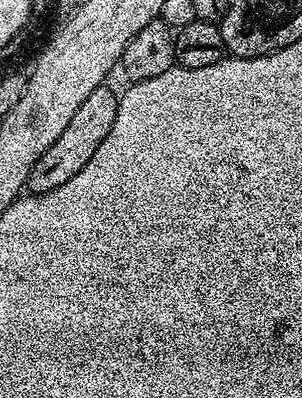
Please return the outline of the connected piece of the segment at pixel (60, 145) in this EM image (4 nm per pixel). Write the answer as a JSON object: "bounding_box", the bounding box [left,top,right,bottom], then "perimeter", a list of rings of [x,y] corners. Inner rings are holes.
{"bounding_box":[26,85,119,196],"perimeter":[[[110,85],[93,89],[93,93],[89,93],[89,97],[85,97],[85,101],[81,101],[77,113],[73,113],[69,125],[65,125],[61,137],[57,137],[57,141],[53,141],[53,145],[49,145],[49,149],[45,149],[45,153],[41,153],[37,165],[33,165],[27,178],[26,190],[37,196],[53,193],[53,189],[65,185],[65,181],[69,181],[69,177],[77,177],[77,173],[81,173],[81,169],[85,169],[85,165],[89,165],[89,157],[93,157],[93,153],[97,153],[101,141],[105,141],[109,129],[113,129],[118,104],[119,95]]]}

